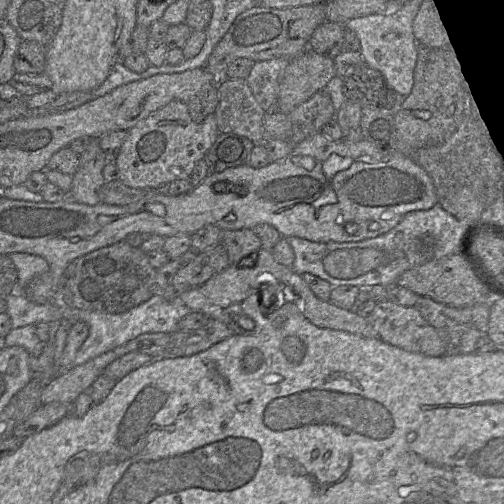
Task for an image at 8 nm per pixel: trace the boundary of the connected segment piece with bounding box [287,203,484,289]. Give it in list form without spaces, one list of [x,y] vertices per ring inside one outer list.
[[[439,203],[427,210],[416,210],[407,213],[402,220],[390,231],[374,238],[353,242],[314,242],[300,237],[287,238],[291,245],[295,259],[291,269],[297,274],[311,273],[328,281],[333,287],[353,285],[359,288],[370,288],[374,285],[391,287],[396,285],[399,277],[407,270],[440,259],[455,253],[462,256],[469,253],[472,233],[484,220],[480,216],[474,221],[461,221],[447,212]]]

